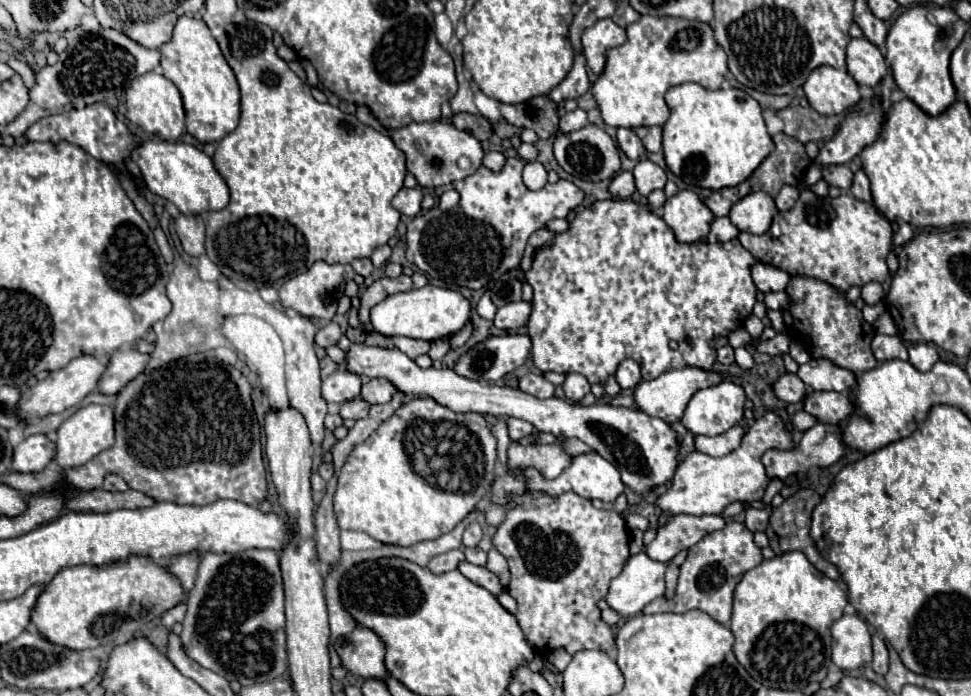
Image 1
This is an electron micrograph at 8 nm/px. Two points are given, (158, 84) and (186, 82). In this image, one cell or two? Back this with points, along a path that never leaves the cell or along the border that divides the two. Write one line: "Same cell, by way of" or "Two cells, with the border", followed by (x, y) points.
Two cells, with the border (159, 70), (181, 92), (185, 110), (185, 131)

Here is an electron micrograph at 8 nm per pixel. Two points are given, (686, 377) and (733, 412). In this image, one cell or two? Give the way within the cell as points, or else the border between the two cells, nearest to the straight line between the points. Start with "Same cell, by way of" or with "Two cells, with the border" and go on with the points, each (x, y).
Two cells, with the border (681, 421), (682, 415), (687, 409), (687, 404), (689, 404), (695, 392), (711, 388), (711, 386), (721, 384), (721, 382), (728, 379)

